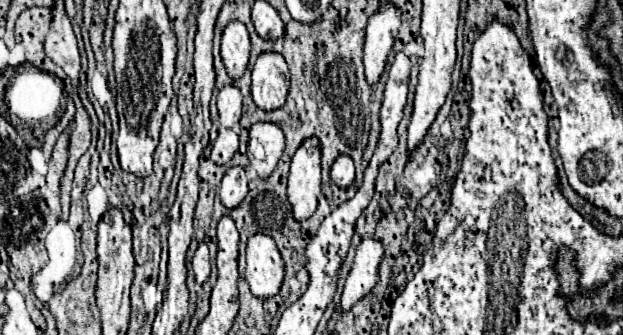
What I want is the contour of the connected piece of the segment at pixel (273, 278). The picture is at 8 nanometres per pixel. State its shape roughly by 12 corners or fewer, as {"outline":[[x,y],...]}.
{"outline":[[270,236],[246,244],[244,280],[258,298],[274,296],[284,262]]}

